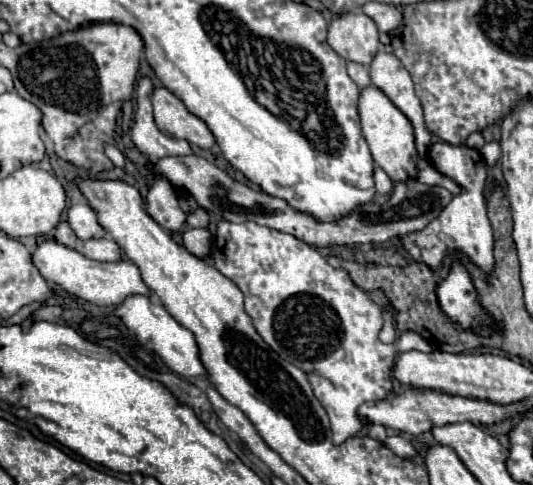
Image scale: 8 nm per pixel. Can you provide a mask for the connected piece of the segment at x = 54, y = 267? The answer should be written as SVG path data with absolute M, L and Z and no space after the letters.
M56 240L40 242L38 248L32 252L32 260L34 260L36 268L40 270L40 274L48 282L54 282L54 284L62 286L64 290L68 290L70 294L80 296L98 306L118 306L128 296L134 296L134 294L152 296L150 288L144 284L144 280L140 276L138 266L130 260L120 260L114 264L112 262L96 262L64 244L58 244Z

